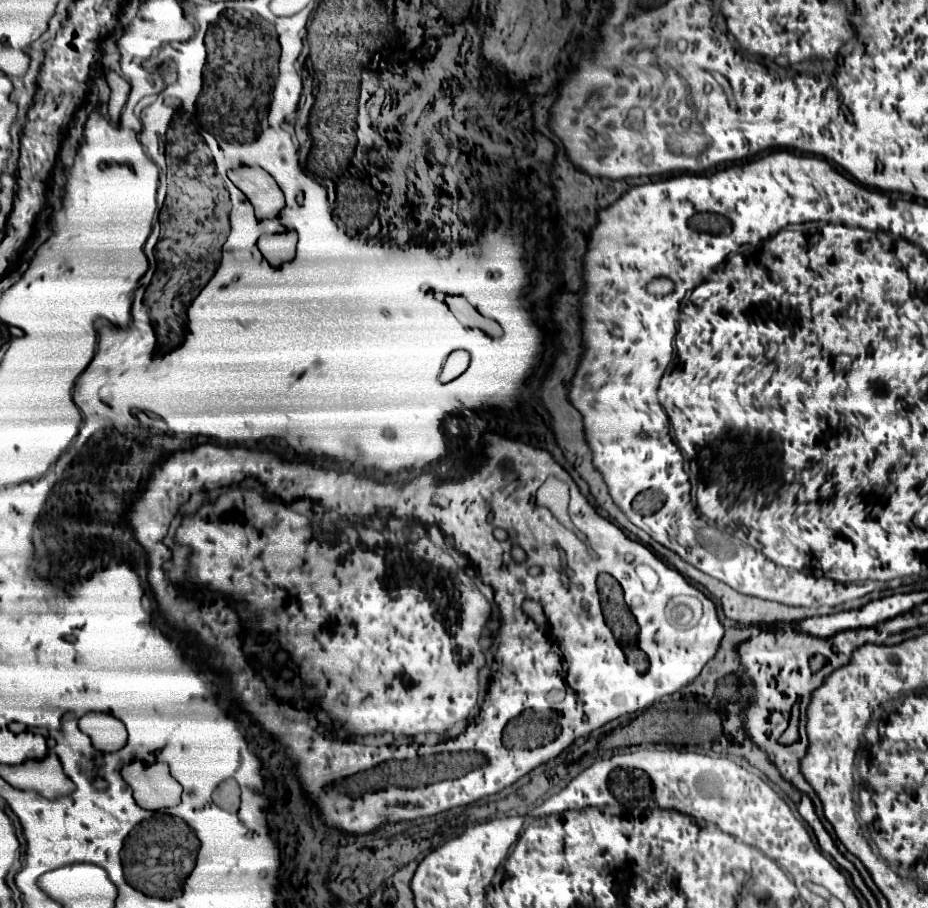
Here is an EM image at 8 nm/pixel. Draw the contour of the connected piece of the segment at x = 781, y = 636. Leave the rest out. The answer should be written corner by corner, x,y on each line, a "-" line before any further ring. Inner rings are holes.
848,629
840,631
828,639
820,639
802,631
762,631
758,637
750,637
748,641
740,643
736,649
736,657
740,663
740,671
748,677
750,695
744,699
740,721
744,733
752,739
758,749
762,749
770,763
780,771
782,779
792,783
796,789
810,789
810,785
800,775
800,759
806,751
806,733
804,733
804,709
808,703
810,693
822,683
828,667
836,669
844,663
848,663
852,651
858,647
858,631
-
810,655
824,655
828,659
824,669
820,669
816,675
810,671
808,657
-
798,703
800,705
800,739
792,745
782,745
778,739
790,725
790,707

